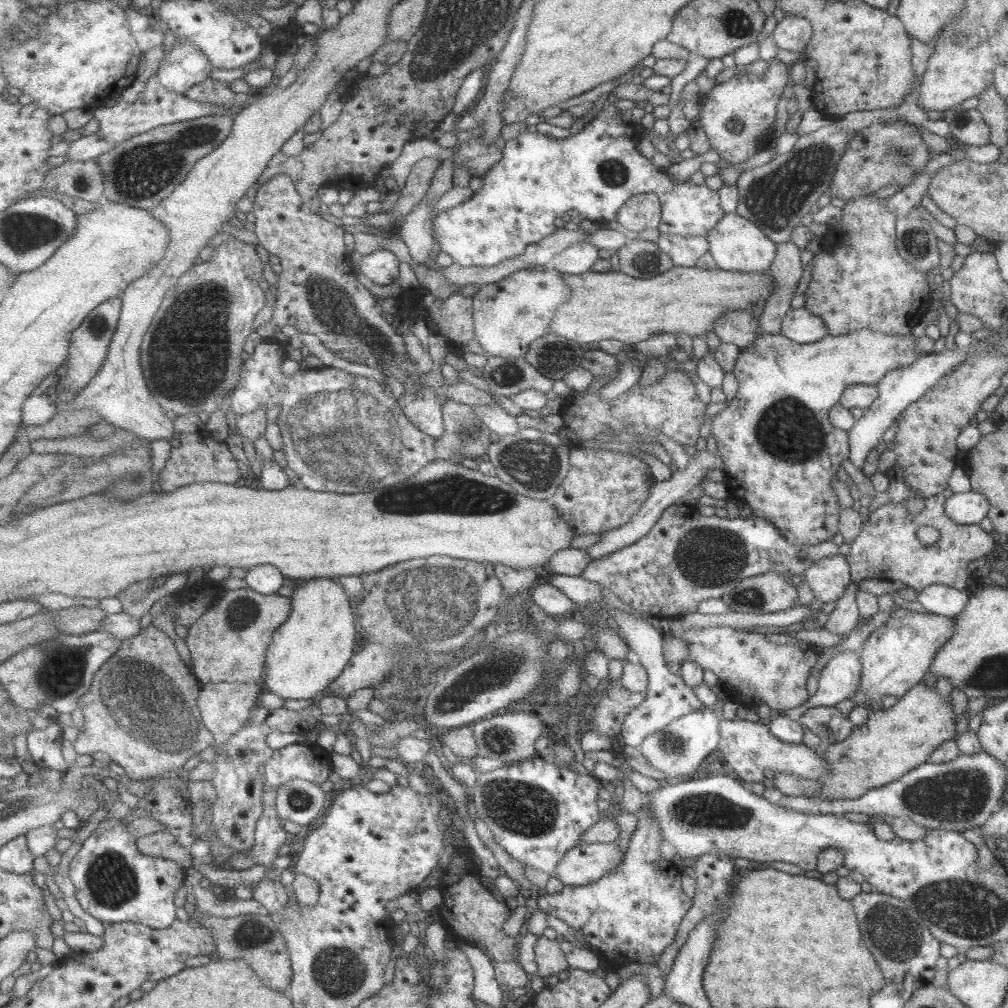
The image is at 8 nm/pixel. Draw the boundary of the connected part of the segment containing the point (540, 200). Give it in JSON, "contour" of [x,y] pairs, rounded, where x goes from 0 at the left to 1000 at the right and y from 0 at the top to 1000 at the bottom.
{"contour":[[[607,92],[599,101],[591,116],[582,121],[577,131],[563,137],[548,136],[542,131],[521,131],[506,138],[500,147],[500,158],[490,165],[482,175],[478,175],[478,187],[471,189],[468,196],[447,207],[440,208],[432,216],[433,237],[438,249],[444,251],[451,260],[460,264],[494,264],[502,258],[518,254],[526,242],[554,230],[552,218],[563,217],[563,208],[571,207],[581,216],[594,221],[611,218],[615,205],[631,192],[647,190],[656,200],[657,214],[653,228],[659,232],[679,235],[701,235],[702,230],[719,213],[713,192],[700,183],[669,183],[661,171],[647,163],[648,157],[641,157],[631,148],[635,137],[631,122],[625,119],[623,107],[611,104]]]}

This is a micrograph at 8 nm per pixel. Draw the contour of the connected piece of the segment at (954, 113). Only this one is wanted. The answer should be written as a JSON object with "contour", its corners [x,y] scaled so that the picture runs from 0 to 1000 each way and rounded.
{"contour":[[[948,103],[940,109],[935,109],[931,116],[940,121],[942,135],[951,143],[974,145],[983,142],[982,126],[968,107],[958,109],[954,103]]]}

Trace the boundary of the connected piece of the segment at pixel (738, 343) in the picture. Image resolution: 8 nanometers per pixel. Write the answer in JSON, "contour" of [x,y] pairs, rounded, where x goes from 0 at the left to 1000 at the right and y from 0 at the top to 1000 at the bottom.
{"contour":[[[726,307],[718,309],[706,327],[713,333],[715,339],[734,345],[743,345],[752,334],[753,319],[742,307]]]}

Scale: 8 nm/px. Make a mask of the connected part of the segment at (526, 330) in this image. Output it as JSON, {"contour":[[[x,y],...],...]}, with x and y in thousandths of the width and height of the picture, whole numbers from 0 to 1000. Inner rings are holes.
{"contour":[[[551,264],[538,269],[520,267],[493,281],[479,283],[471,295],[471,318],[473,336],[487,353],[515,355],[527,349],[528,340],[548,329],[548,318],[555,312],[555,306],[567,298],[567,284],[563,282],[558,268]]]}

